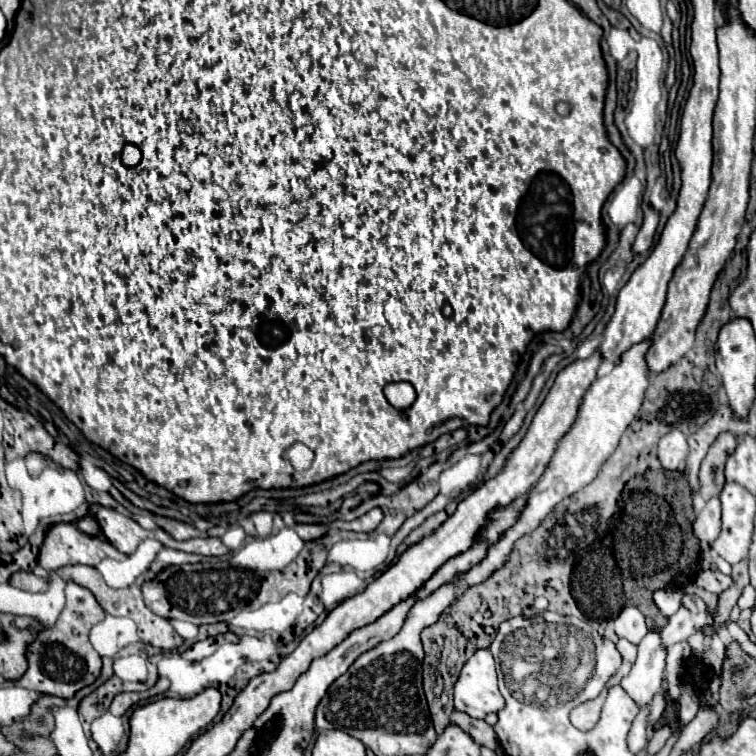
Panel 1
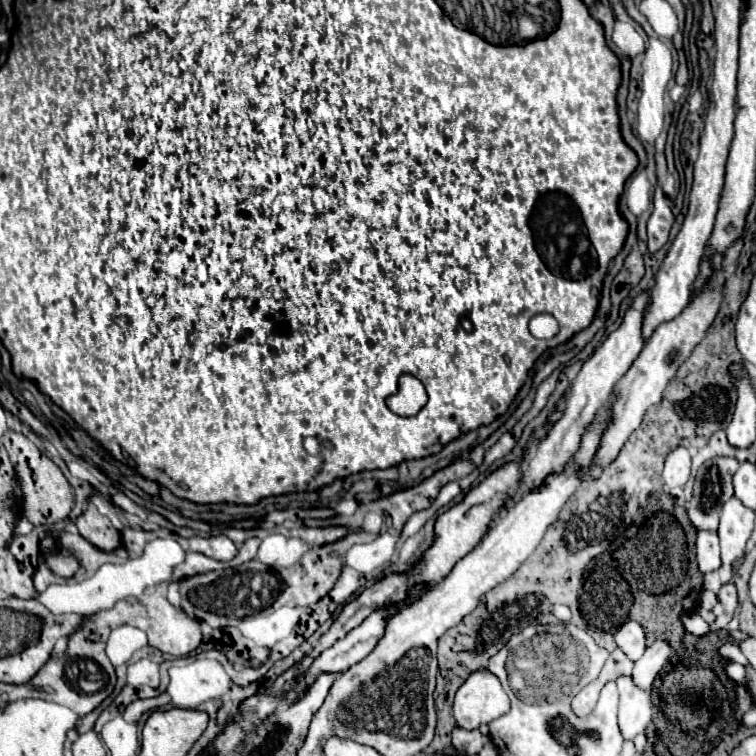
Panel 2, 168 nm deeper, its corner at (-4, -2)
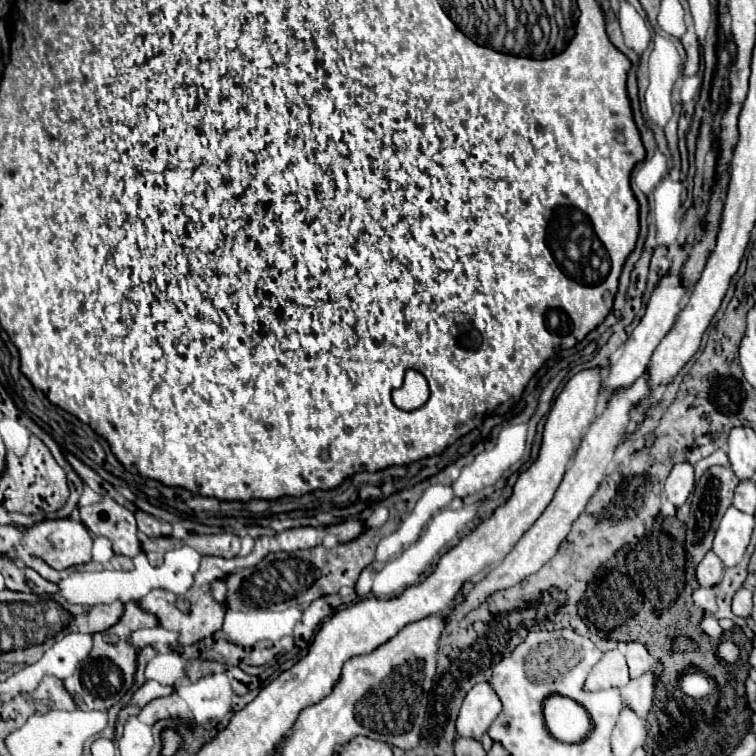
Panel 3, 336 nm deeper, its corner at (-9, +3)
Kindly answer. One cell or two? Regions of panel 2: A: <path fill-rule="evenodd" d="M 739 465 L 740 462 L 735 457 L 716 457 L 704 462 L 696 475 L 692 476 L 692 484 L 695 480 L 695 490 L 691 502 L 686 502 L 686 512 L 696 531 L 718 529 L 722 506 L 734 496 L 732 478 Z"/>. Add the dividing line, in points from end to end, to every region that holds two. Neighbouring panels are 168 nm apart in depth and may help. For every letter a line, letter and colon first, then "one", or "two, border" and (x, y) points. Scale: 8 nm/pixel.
A: one

